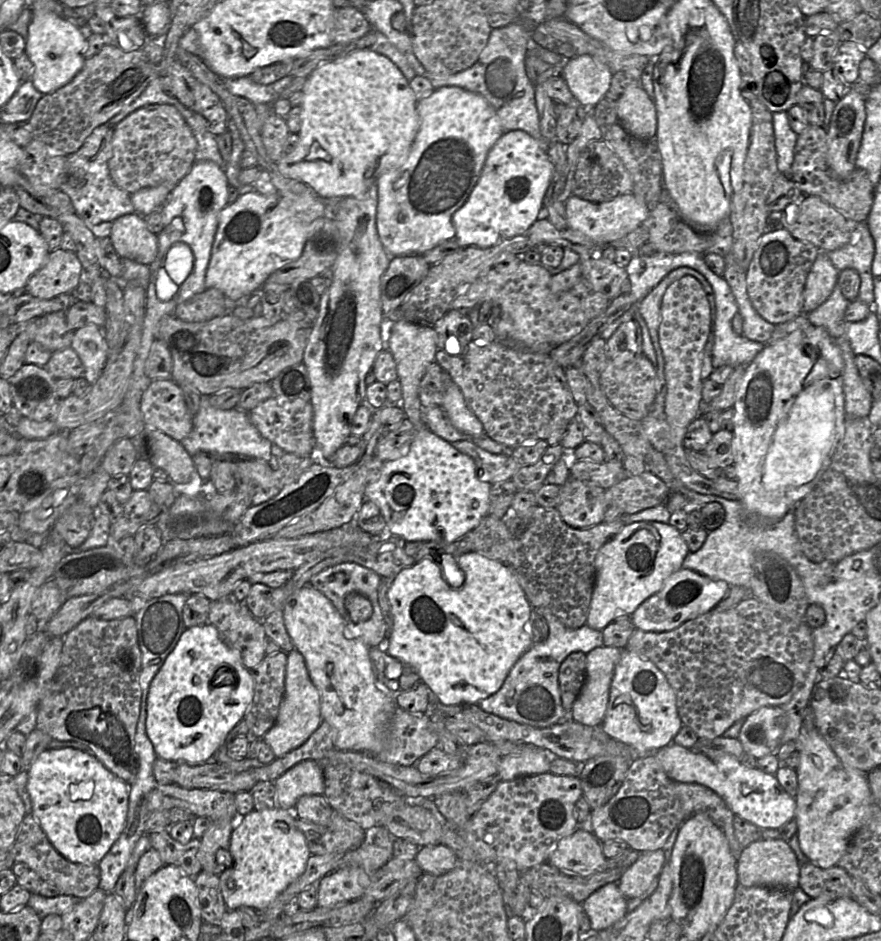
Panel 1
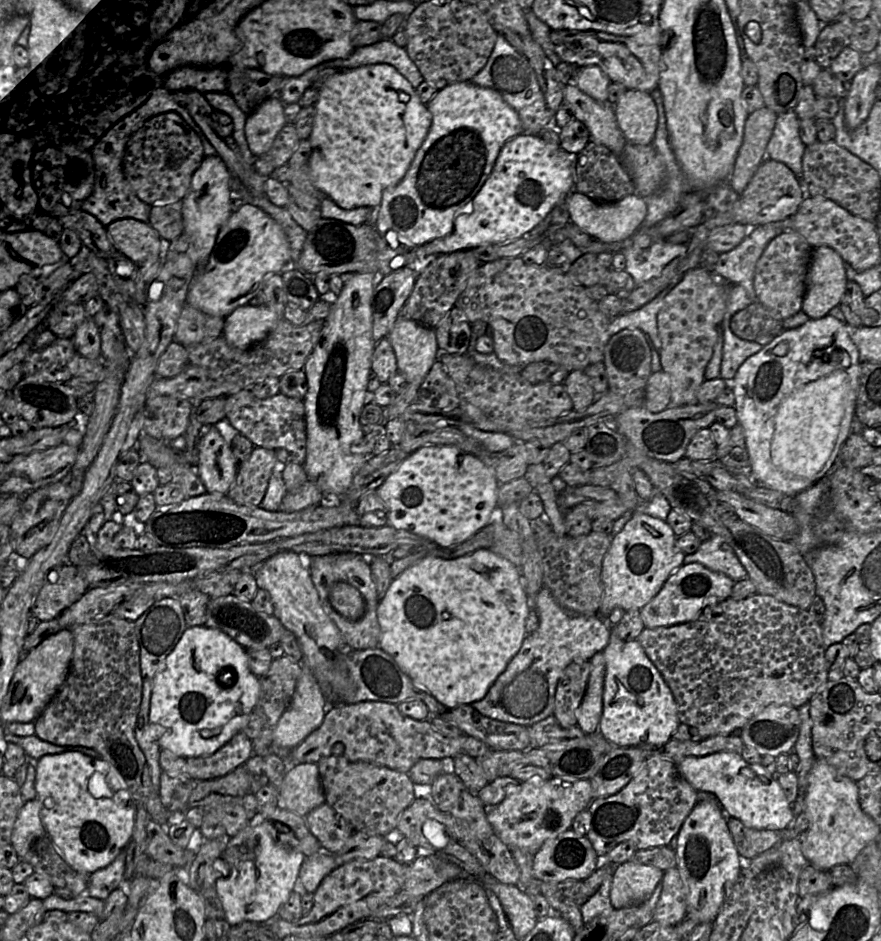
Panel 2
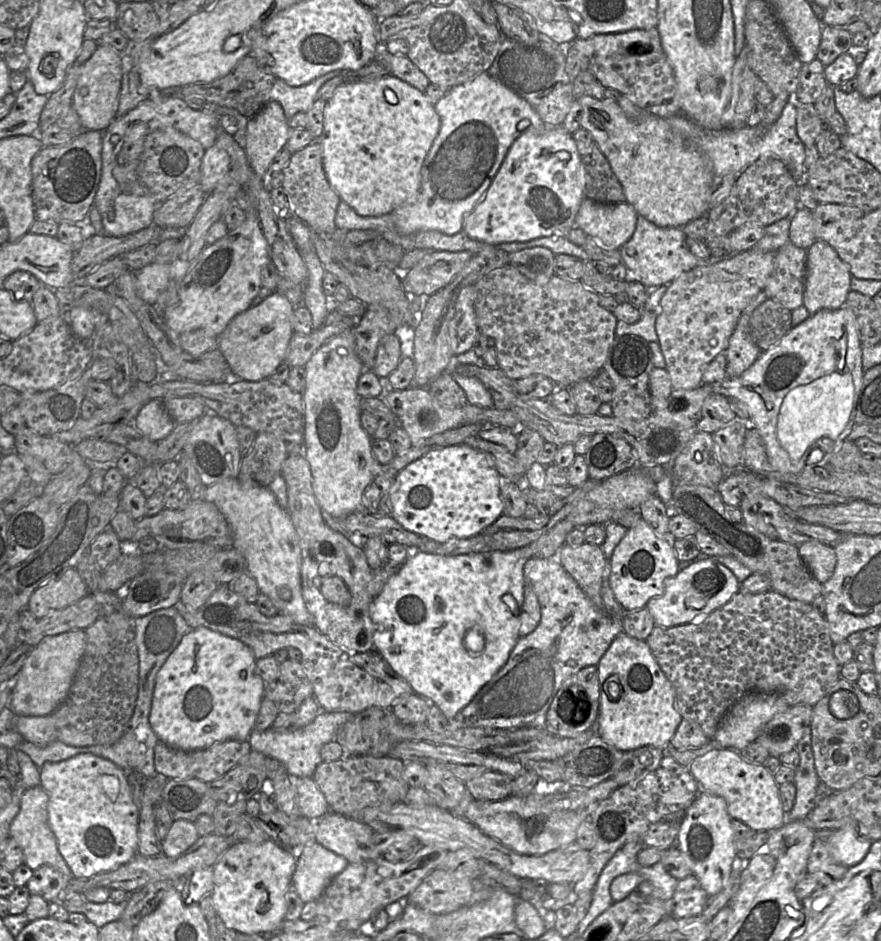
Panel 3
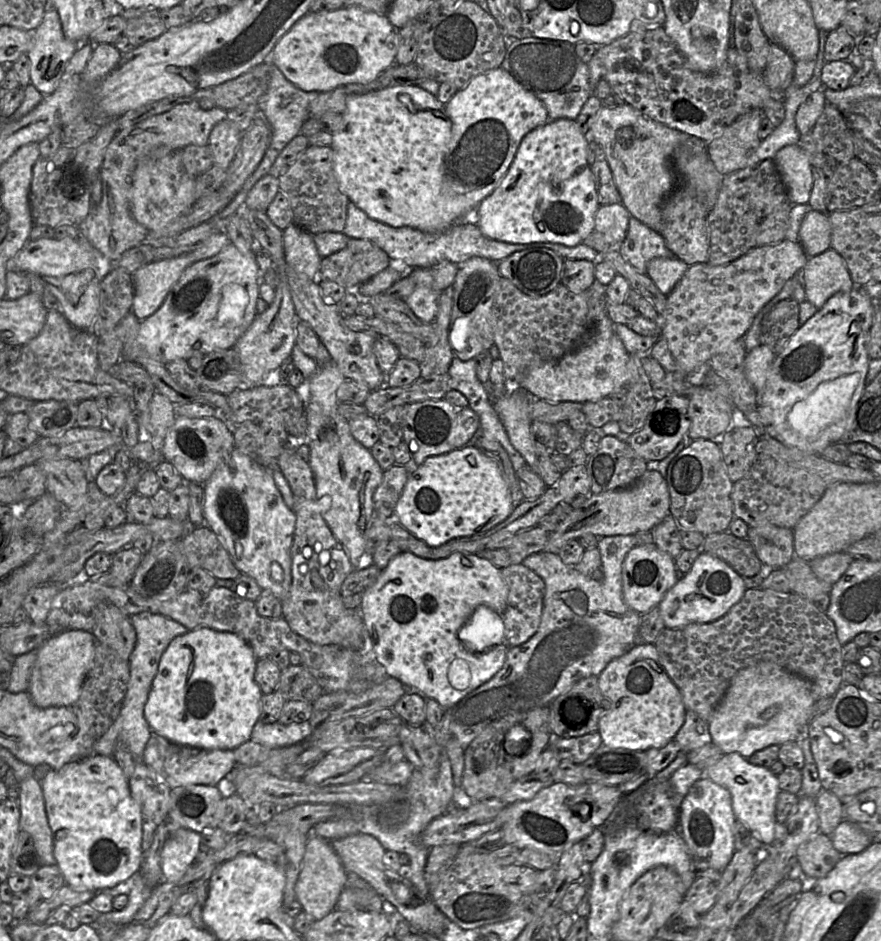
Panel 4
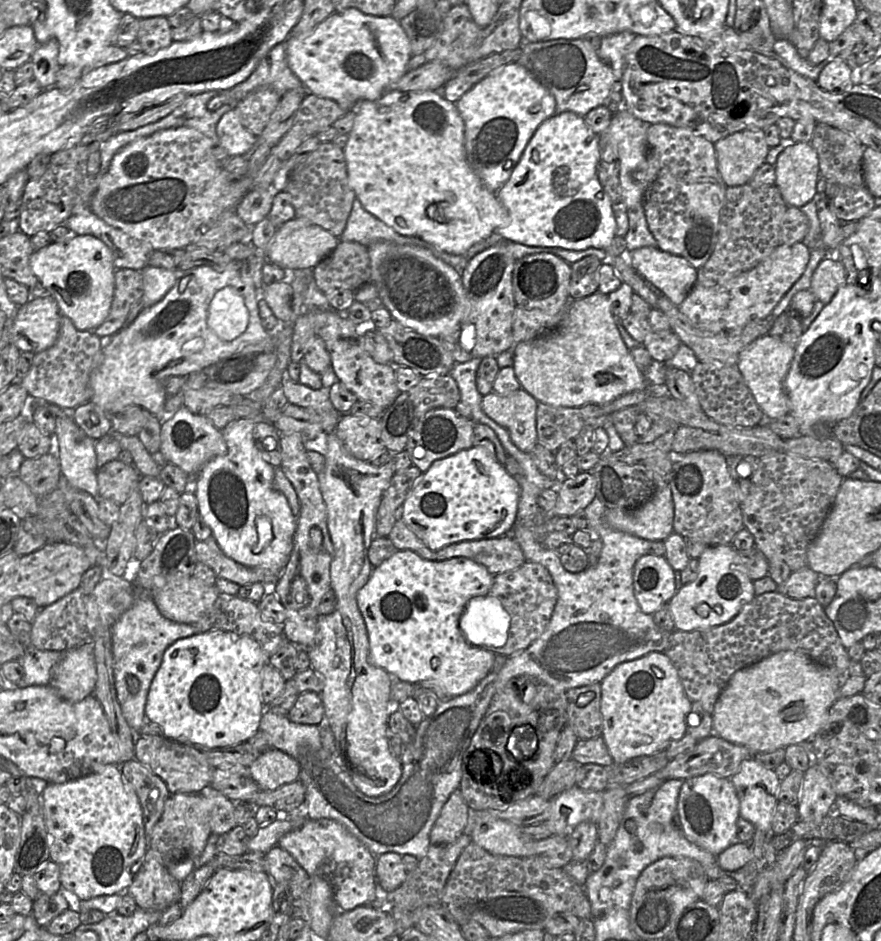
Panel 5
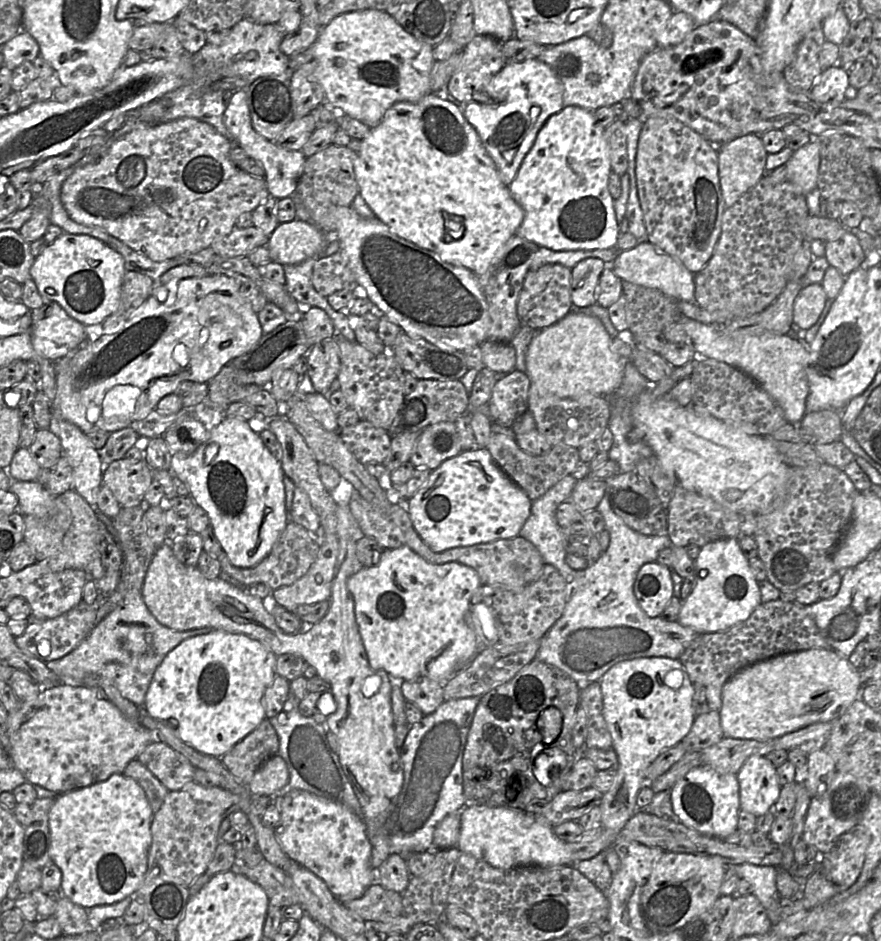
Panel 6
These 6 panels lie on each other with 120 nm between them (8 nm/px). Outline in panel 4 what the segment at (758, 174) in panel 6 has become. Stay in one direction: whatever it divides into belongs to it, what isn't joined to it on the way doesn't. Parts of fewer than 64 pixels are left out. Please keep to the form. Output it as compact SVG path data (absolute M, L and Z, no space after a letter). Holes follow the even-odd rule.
M754 109L737 118L724 132L707 144L707 151L717 171L723 176L748 166L749 157L760 145L758 136L762 119L762 110Z

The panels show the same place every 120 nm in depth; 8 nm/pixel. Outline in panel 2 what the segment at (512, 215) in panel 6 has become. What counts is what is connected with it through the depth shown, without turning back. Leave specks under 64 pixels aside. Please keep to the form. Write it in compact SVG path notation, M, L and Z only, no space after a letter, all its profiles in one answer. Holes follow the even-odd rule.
M379 63L333 74L322 85L314 106L316 115L309 138L312 146L309 164L314 184L341 208L379 208L383 191L404 177L429 131L431 114L426 104L395 67Z

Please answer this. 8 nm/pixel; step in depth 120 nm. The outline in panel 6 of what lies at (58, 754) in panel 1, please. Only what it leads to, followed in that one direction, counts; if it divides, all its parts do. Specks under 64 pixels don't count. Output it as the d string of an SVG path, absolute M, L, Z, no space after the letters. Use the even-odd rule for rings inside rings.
M123 773L106 780L58 794L49 811L50 859L62 872L60 889L73 903L90 908L116 903L135 893L147 873L152 843L153 811L142 787Z

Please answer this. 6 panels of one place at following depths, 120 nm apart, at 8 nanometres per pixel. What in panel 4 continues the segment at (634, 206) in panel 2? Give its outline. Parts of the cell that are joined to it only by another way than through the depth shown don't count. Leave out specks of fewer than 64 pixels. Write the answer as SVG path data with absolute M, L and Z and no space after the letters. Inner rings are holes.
M600 205L595 215L595 231L603 234L608 242L621 244L628 231L630 214L624 205Z

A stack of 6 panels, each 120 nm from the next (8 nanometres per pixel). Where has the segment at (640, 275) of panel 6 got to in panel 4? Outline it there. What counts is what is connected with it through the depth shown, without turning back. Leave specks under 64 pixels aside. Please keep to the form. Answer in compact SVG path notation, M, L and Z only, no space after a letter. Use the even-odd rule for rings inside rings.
M676 256L658 257L651 259L647 263L646 275L667 296L682 278L688 267L689 265Z

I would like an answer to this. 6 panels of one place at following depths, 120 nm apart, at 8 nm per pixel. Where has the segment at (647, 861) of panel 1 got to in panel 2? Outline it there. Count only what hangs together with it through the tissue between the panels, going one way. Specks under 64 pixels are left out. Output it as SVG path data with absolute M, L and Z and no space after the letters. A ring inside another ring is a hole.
M628 861L615 866L610 889L610 901L615 909L646 902L662 880L661 869Z

